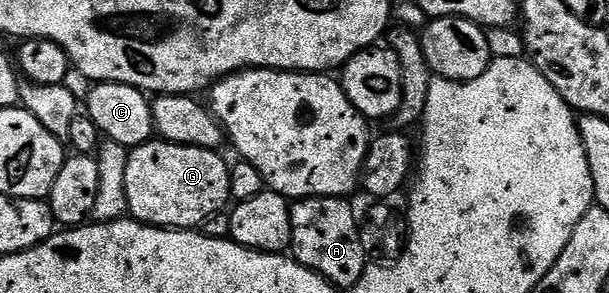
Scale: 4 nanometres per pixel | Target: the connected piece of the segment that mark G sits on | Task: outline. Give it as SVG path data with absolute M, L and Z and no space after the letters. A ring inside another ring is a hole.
M153 139L147 141L144 145L131 150L126 163L126 203L128 204L128 213L131 220L140 221L143 225L155 225L162 229L182 229L185 231L195 230L206 219L206 215L214 215L225 208L224 204L229 204L232 192L230 191L230 175L228 174L229 162L224 162L220 158L221 154L215 149L199 149L189 145L171 145L163 139Z

